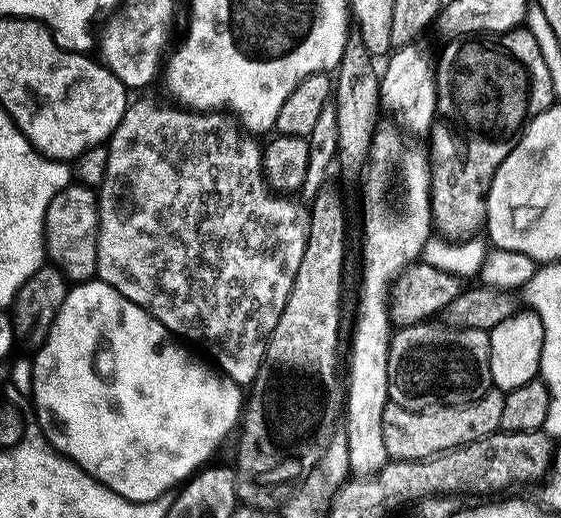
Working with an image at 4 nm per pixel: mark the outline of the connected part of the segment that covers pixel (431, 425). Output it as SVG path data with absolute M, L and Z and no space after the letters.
M491 389L475 403L463 407L430 407L426 411L409 411L387 401L380 429L384 433L384 449L391 460L411 463L442 455L453 447L463 447L495 434L500 428L500 416L504 414L504 394Z

